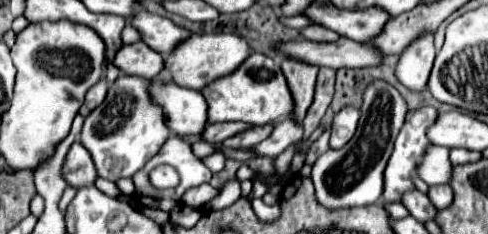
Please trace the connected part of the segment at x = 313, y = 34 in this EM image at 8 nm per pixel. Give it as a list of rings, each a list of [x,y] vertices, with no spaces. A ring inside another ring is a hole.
[[[308,25],[308,27],[300,29],[300,35],[302,35],[304,39],[310,39],[310,41],[328,41],[328,43],[340,39],[338,33],[328,31],[328,29],[322,29],[320,25]]]

